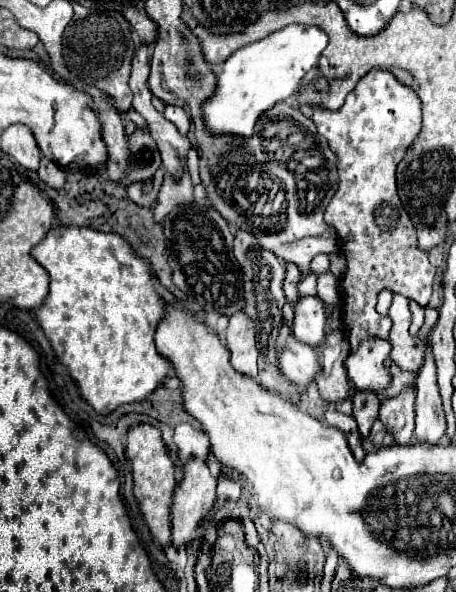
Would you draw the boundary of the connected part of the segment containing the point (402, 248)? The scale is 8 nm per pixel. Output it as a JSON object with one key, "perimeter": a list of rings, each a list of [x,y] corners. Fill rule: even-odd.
{"perimeter":[[[370,71],[358,81],[356,89],[346,97],[346,105],[342,105],[338,111],[314,105],[312,121],[318,133],[328,141],[330,149],[338,155],[340,183],[334,199],[326,209],[326,223],[336,229],[342,241],[340,249],[348,259],[348,269],[342,279],[342,289],[344,289],[342,313],[346,317],[344,329],[350,333],[348,341],[352,345],[352,351],[356,351],[360,343],[368,337],[376,337],[376,339],[390,337],[392,321],[376,311],[376,299],[382,289],[390,289],[394,293],[412,297],[420,305],[426,305],[432,295],[436,269],[430,265],[428,255],[418,249],[414,225],[408,213],[404,211],[396,189],[396,167],[404,159],[416,135],[420,133],[420,97],[414,95],[412,87],[402,85],[392,73]]]}

